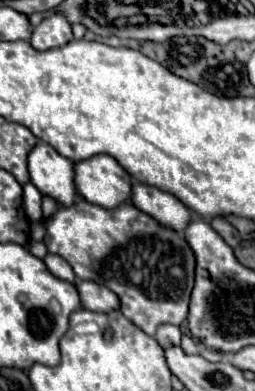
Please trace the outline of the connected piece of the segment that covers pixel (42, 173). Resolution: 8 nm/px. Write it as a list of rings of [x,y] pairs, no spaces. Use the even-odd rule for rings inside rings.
[[[38,142],[28,152],[28,174],[42,194],[52,196],[60,204],[72,204],[72,200],[80,198],[72,192],[72,162],[44,142]]]

